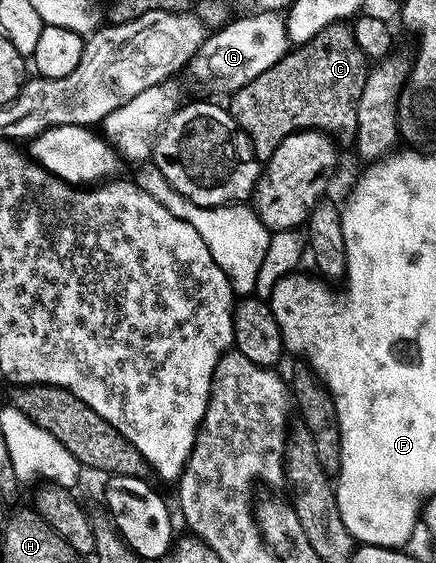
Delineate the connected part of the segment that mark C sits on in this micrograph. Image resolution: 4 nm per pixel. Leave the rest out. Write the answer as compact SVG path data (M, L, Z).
M336 23L319 31L312 41L290 48L269 70L233 93L233 102L228 102L227 108L251 139L262 163L292 133L316 131L332 135L338 142L352 142L357 135L357 104L361 102L369 71L352 28Z

